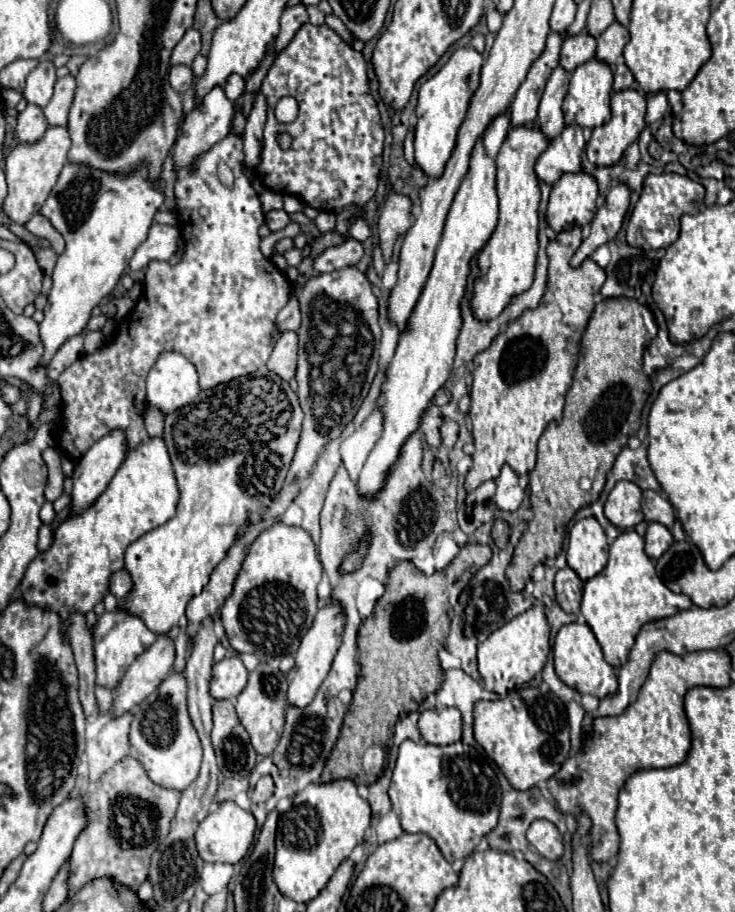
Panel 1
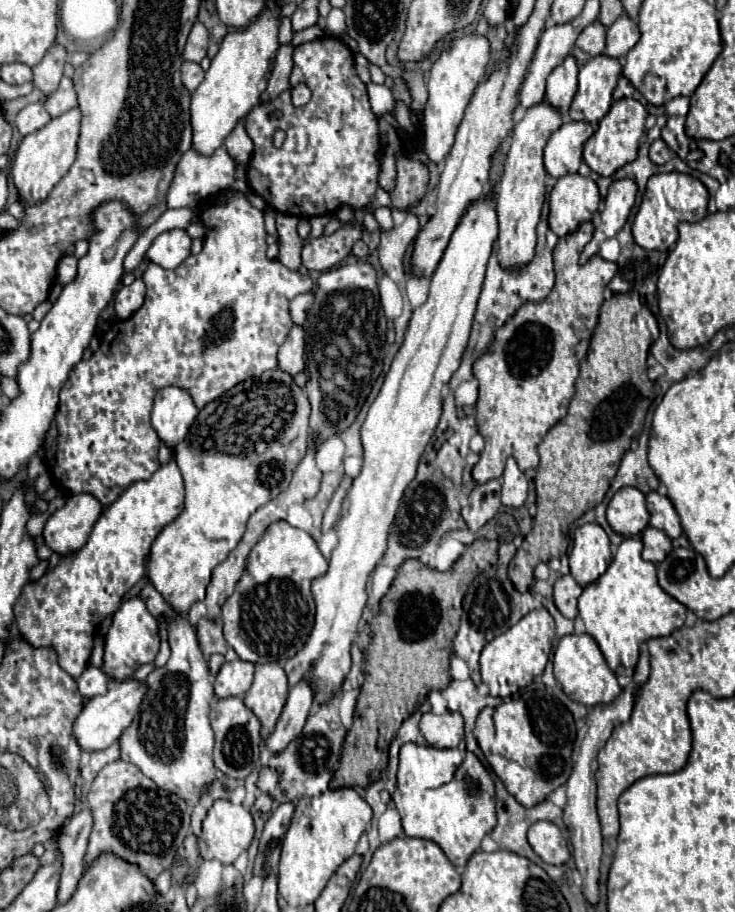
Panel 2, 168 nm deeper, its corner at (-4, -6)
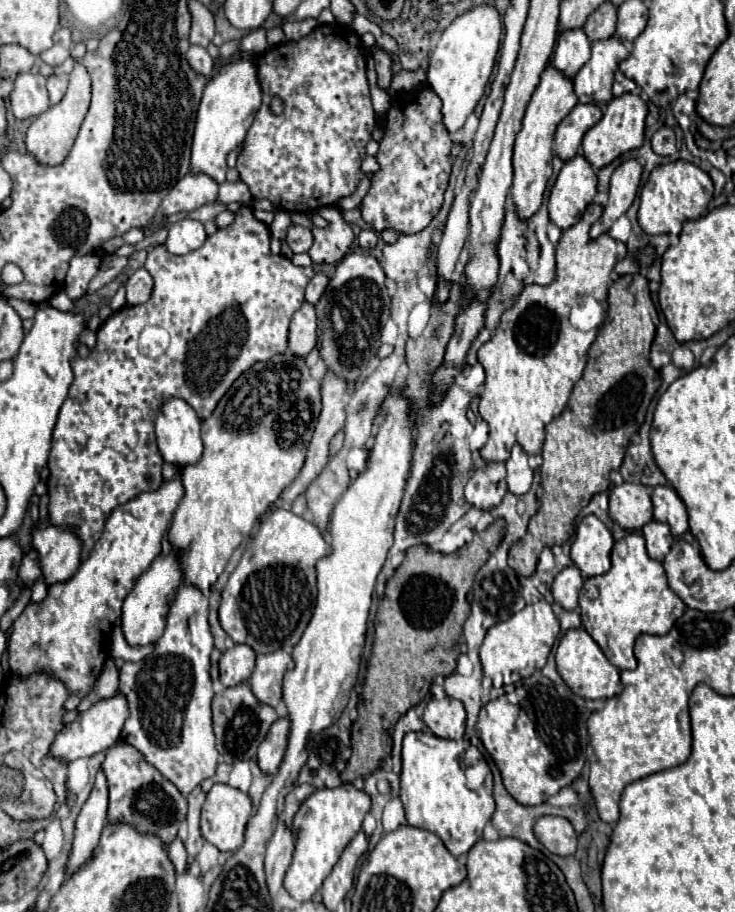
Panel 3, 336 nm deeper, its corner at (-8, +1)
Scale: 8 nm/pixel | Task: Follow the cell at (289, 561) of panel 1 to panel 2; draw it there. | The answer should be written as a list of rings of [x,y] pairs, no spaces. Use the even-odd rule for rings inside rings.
[[[287,522],[271,524],[263,538],[253,546],[245,574],[237,582],[235,592],[223,604],[223,634],[237,656],[253,664],[285,662],[293,658],[305,646],[315,624],[315,600],[311,594],[311,582],[325,572],[327,560],[321,556],[315,540],[307,532],[293,528]]]

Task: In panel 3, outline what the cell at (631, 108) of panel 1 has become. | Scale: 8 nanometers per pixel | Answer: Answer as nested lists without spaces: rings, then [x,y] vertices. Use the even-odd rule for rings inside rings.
[[[625,93],[621,97],[613,97],[597,125],[593,125],[585,137],[583,137],[583,157],[595,167],[601,169],[609,165],[613,159],[617,159],[621,153],[629,149],[637,149],[643,145],[643,131],[645,131],[645,117],[647,117],[647,105],[639,95]]]

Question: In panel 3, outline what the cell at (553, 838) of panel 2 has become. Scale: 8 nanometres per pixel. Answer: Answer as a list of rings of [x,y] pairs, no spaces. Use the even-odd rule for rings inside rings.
[[[541,817],[535,823],[535,837],[555,855],[573,855],[577,849],[577,833],[565,817]]]

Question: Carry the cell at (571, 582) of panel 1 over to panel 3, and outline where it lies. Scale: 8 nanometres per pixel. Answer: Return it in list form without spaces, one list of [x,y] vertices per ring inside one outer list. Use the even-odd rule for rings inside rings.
[[[565,567],[553,581],[551,585],[551,593],[553,599],[567,611],[577,609],[577,599],[579,599],[579,591],[583,587],[583,575],[577,567]]]

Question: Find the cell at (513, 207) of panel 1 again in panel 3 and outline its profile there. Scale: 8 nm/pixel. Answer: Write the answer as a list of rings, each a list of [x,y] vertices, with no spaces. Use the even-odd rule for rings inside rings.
[[[549,63],[545,67],[545,71],[541,73],[541,81],[527,103],[523,125],[515,139],[515,151],[513,151],[515,179],[513,179],[513,187],[511,187],[511,199],[513,199],[521,219],[529,219],[541,207],[543,191],[553,173],[553,169],[551,169],[553,135],[555,135],[555,129],[561,123],[561,119],[575,105],[577,105],[577,95],[573,91],[573,79]]]

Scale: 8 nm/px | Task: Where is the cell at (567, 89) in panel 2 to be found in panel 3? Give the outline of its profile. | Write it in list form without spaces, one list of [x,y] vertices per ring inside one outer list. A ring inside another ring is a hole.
[[[569,29],[559,33],[557,47],[553,53],[553,65],[563,71],[567,77],[575,77],[575,73],[587,63],[591,57],[591,43],[583,29]]]

